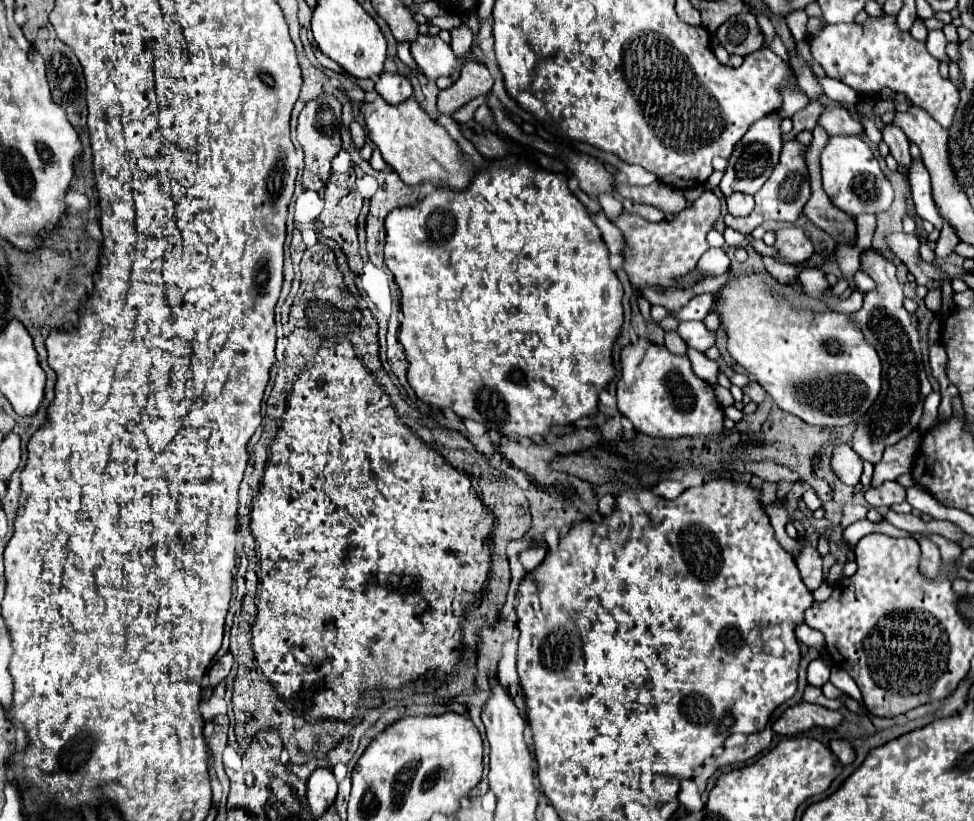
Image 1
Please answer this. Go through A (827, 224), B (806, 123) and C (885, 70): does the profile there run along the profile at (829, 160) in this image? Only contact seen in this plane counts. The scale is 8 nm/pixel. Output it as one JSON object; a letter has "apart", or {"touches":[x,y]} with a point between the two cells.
{"A":{"touches":[821,183]},"B":"apart","C":"apart"}

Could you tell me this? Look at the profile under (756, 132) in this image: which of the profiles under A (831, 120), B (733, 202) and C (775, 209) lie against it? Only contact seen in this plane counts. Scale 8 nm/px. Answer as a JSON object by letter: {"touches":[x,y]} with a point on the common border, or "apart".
{"A":"apart","B":{"touches":[741,192]},"C":{"touches":[773,169]}}

